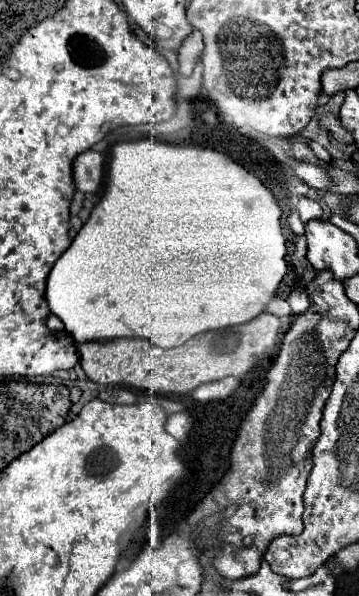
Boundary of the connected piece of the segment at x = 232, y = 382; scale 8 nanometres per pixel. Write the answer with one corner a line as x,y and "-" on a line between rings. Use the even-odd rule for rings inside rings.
224,377
220,381
214,381
214,383
204,383
200,385
198,389
194,389
192,397
200,403
206,403
206,401
220,401
220,399
226,399
228,395
234,393
234,389
238,387
238,379
236,377

